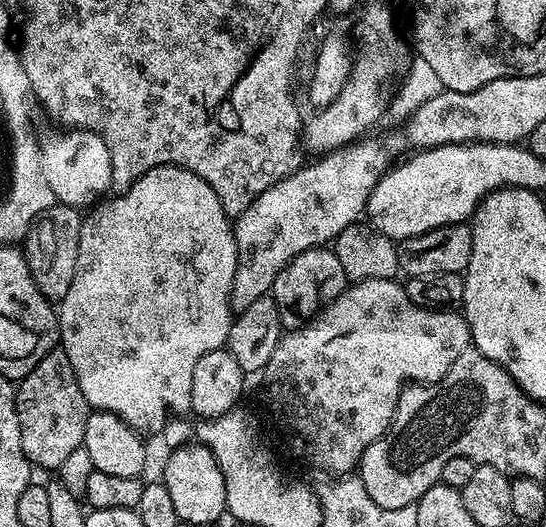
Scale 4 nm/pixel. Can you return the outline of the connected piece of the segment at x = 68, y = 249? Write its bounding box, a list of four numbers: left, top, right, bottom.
[24,204,83,303]

